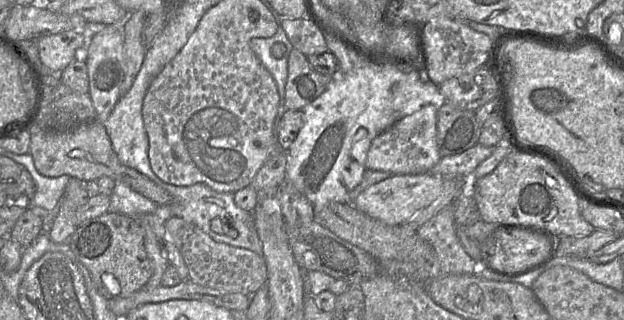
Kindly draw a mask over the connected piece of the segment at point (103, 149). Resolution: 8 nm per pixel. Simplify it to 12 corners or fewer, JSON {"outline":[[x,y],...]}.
{"outline":[[103,123],[68,131],[33,124],[44,176],[121,181],[158,205],[173,197],[120,162]]}

